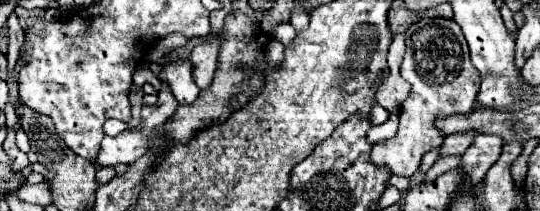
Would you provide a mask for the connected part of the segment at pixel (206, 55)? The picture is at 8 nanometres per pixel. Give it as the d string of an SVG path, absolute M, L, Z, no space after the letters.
M216 35L212 41L196 45L192 49L192 53L190 53L190 59L194 63L194 83L200 89L210 87L210 83L212 83L214 69L216 69L216 59L218 59L218 49L220 49L220 41L222 41L222 35Z

